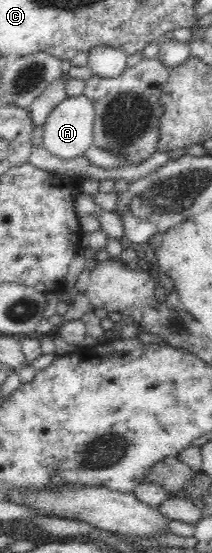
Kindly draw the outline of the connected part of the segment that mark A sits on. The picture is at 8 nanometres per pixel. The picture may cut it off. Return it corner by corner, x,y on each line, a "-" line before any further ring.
84,94
67,97
61,101
45,119
41,147
60,159
74,159
84,156
93,144
93,123
95,120
94,104

